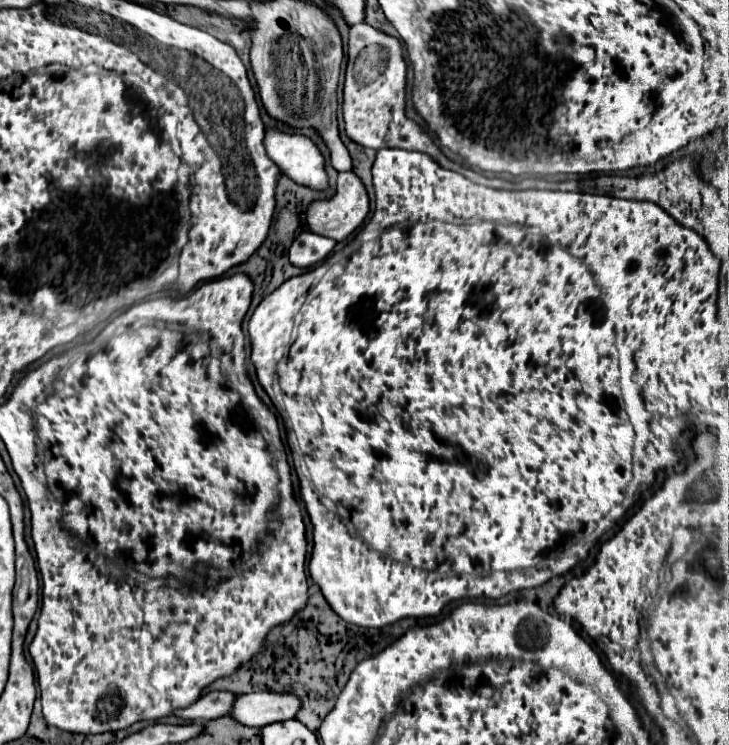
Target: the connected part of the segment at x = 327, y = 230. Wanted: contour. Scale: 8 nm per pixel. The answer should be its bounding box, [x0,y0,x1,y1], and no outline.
[308,171,370,241]

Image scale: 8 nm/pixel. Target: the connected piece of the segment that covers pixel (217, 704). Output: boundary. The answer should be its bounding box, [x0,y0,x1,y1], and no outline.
[178,691,236,721]

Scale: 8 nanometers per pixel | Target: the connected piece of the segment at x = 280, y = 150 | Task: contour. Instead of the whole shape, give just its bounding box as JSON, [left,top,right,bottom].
[264,127,328,191]

